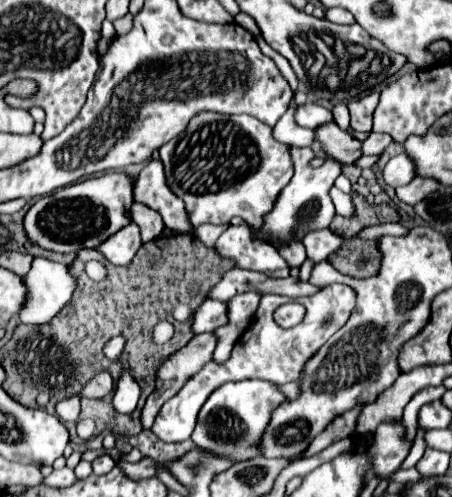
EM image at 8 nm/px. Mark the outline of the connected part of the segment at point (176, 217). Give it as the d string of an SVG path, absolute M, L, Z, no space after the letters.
M150 158L140 174L134 178L134 200L156 210L166 228L176 228L178 232L188 232L188 218L184 212L184 202L170 192L164 180L164 170L160 160Z

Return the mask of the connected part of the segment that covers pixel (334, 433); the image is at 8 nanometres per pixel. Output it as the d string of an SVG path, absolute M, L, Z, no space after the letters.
M362 406L352 408L350 412L344 412L342 416L334 418L334 420L328 424L328 428L326 428L324 432L320 432L320 434L310 442L310 446L300 454L300 458L310 458L310 456L322 452L324 448L328 448L330 444L334 444L334 442L338 442L338 440L352 438L354 432L356 432L356 420L358 420L360 412L362 412Z

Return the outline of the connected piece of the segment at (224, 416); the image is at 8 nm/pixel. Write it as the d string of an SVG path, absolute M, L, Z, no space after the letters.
M240 380L240 382L226 382L220 388L216 388L208 400L204 402L196 428L192 432L192 440L196 446L216 452L216 454L228 454L236 462L244 458L258 456L258 440L260 432L264 432L264 424L268 424L268 416L276 404L280 404L284 396L276 390L272 382L264 380Z

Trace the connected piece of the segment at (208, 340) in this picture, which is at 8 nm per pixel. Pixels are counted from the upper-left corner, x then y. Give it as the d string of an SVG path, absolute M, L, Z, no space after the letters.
M196 334L184 348L168 356L168 360L158 370L156 388L142 408L140 416L142 428L152 428L154 418L158 416L162 404L168 398L172 398L192 374L196 374L208 360L212 360L214 348L216 348L214 334Z

